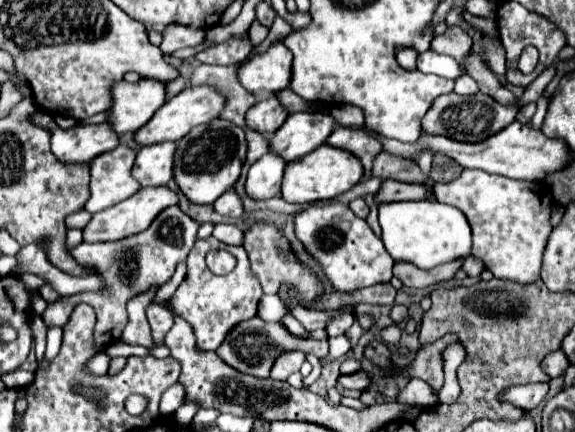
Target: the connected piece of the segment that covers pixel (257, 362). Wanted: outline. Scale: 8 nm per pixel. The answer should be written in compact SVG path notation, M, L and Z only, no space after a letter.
M256 313L252 319L234 325L232 331L222 341L222 345L216 349L218 357L224 363L228 363L230 367L234 367L240 373L250 373L254 377L270 377L270 369L272 369L274 361L282 353L290 353L290 351L302 351L306 355L310 353L310 355L316 355L320 359L328 353L328 341L326 339L324 341L300 339L300 337L292 335L282 323L268 323L268 321L260 319L260 315Z

